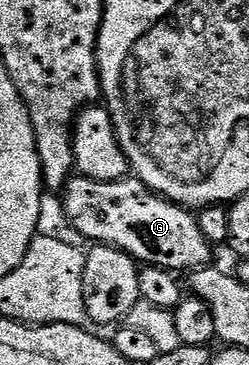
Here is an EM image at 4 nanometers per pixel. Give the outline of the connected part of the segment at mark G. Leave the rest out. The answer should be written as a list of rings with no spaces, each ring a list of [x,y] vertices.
[[[84,176],[70,177],[69,181],[65,183],[65,189],[63,191],[63,197],[65,197],[65,214],[69,217],[69,222],[82,234],[85,238],[90,238],[90,243],[100,244],[103,246],[113,246],[117,250],[127,252],[131,257],[138,262],[138,264],[144,264],[147,266],[162,266],[165,270],[171,270],[174,272],[192,272],[199,270],[210,265],[209,262],[213,258],[213,250],[215,250],[214,243],[210,242],[209,238],[205,235],[205,230],[201,227],[198,215],[194,213],[192,209],[179,206],[175,202],[169,201],[168,198],[162,198],[160,194],[155,193],[149,187],[144,186],[135,176],[126,176],[115,180],[114,182],[96,182],[93,178],[87,178]]]

